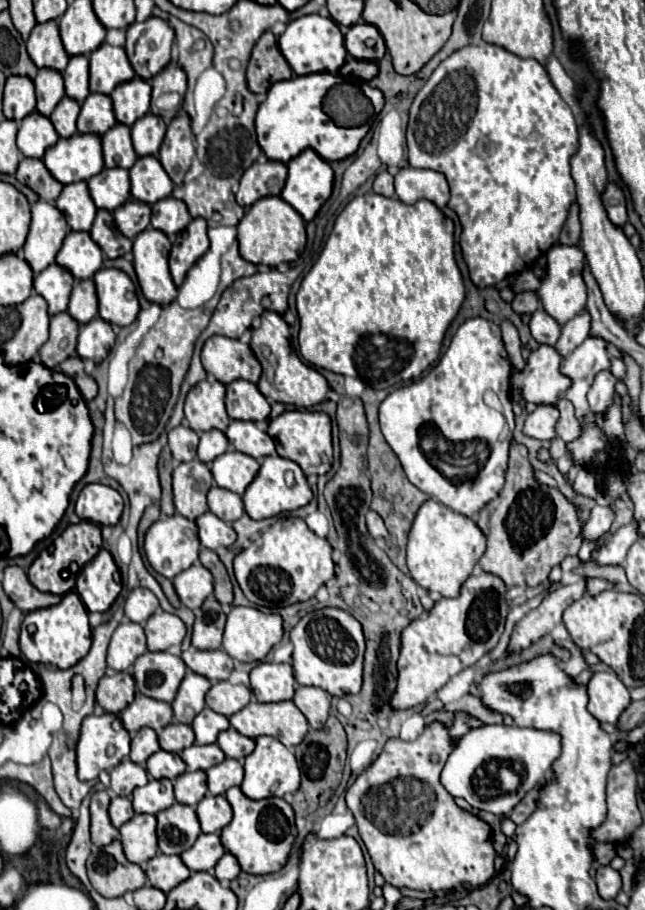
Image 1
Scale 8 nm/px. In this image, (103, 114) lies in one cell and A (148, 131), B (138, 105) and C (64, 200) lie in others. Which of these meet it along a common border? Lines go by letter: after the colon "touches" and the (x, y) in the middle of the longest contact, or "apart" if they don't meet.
A: apart
B: touches (112, 108)
C: apart

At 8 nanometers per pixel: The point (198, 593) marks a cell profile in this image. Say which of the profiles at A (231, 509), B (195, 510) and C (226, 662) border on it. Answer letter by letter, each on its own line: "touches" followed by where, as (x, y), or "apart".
A: apart
B: apart
C: apart

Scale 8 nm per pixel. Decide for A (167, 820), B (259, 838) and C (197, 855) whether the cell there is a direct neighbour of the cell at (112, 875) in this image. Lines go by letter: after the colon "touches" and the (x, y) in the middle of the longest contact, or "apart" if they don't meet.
A: apart
B: apart
C: apart

